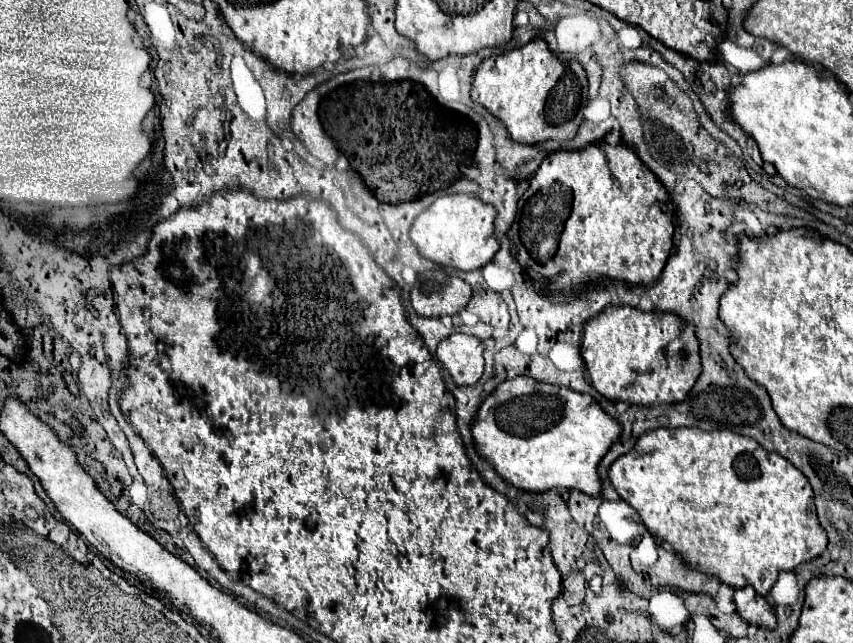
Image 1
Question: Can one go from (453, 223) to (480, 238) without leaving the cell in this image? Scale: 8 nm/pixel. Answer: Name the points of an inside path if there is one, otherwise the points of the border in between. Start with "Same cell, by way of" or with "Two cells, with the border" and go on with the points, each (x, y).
Same cell, by way of (469, 229)

